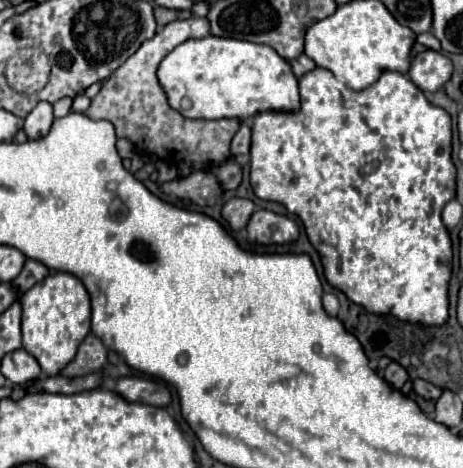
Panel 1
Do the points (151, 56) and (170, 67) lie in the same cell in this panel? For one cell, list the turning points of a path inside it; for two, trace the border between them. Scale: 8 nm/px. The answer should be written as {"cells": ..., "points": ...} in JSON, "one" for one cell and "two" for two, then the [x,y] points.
{"cells":"two","points":[[210,35],[206,38],[187,40],[179,44],[170,54],[165,56],[157,70],[159,82],[167,93],[171,108],[190,118]]}

